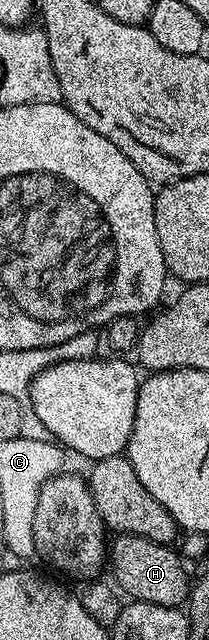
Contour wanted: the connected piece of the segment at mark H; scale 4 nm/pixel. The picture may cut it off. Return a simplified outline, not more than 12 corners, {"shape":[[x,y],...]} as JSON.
{"shape":[[111,542],[112,581],[132,601],[180,607],[189,566],[172,545]]}

